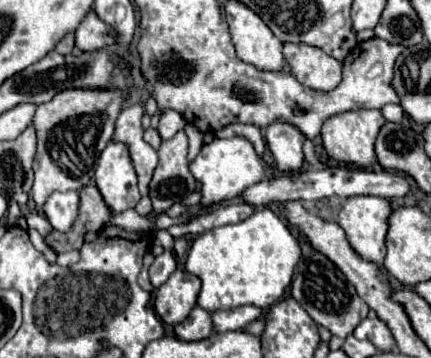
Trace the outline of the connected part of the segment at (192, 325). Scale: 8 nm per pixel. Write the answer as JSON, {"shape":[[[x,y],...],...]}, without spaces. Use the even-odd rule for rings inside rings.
{"shape":[[[195,305],[191,315],[175,327],[175,335],[179,339],[207,339],[207,335],[211,333],[213,333],[211,313],[199,305]]]}

